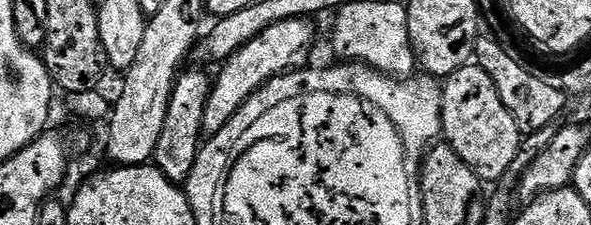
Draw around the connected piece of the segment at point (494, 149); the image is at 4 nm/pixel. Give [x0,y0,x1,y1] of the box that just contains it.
[442,64,524,183]

